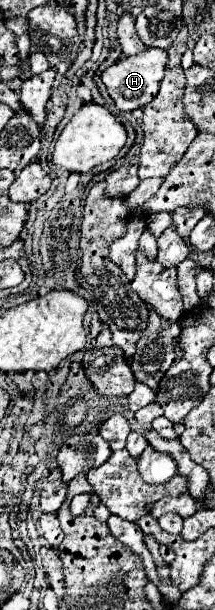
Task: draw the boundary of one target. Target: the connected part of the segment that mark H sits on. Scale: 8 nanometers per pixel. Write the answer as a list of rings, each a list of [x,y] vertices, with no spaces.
[[[147,48],[143,50],[143,54],[133,54],[127,56],[115,64],[111,64],[109,68],[105,68],[101,72],[101,80],[109,92],[109,96],[113,98],[117,110],[121,112],[131,112],[137,108],[143,108],[145,104],[149,104],[157,90],[159,90],[159,80],[163,78],[163,70],[165,70],[165,62],[167,62],[167,52],[161,48]]]

